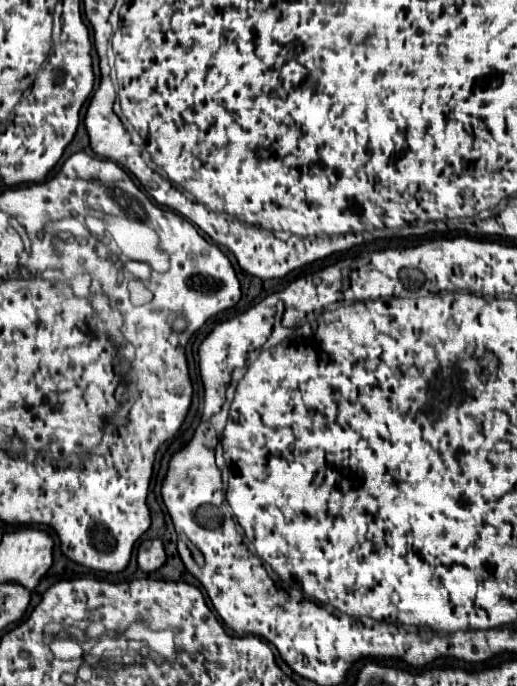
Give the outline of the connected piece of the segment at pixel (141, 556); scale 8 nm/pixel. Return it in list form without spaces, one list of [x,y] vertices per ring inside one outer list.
[[[143,540],[137,550],[137,562],[143,572],[155,572],[165,564],[167,556],[161,540]]]

